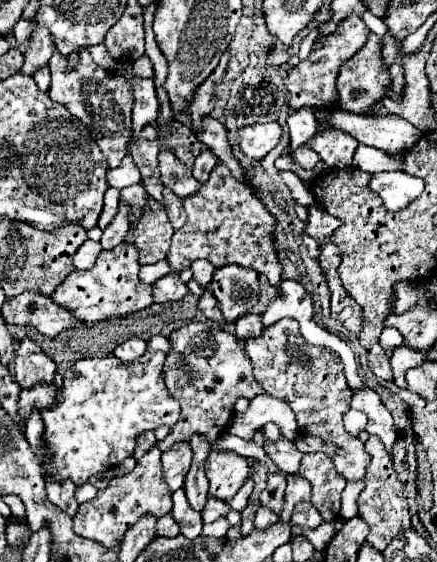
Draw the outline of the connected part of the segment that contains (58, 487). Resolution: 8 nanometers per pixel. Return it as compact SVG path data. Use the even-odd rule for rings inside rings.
M45 474L45 484L47 484L49 502L53 502L63 512L73 516L77 506L79 506L75 500L75 488L77 486L73 482L53 482L53 478L49 478L49 474Z

